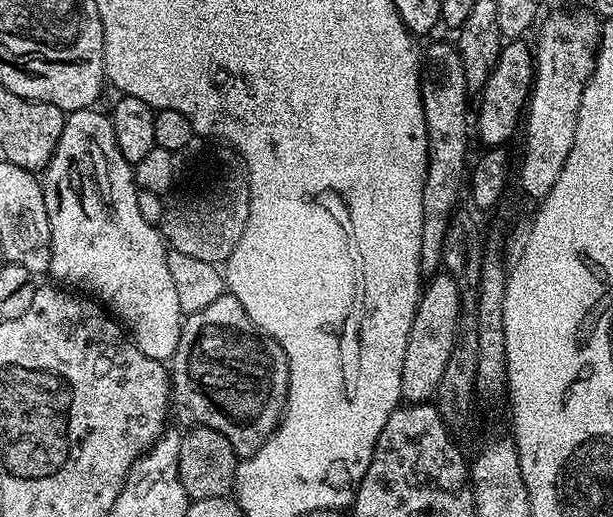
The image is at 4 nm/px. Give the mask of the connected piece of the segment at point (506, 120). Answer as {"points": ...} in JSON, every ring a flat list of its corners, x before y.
{"points":[[509,42,502,47,497,64,491,69,490,77,479,93,481,105,475,108,475,132,481,135,485,146,505,146,523,120,529,94,533,91,535,56,525,42]]}

